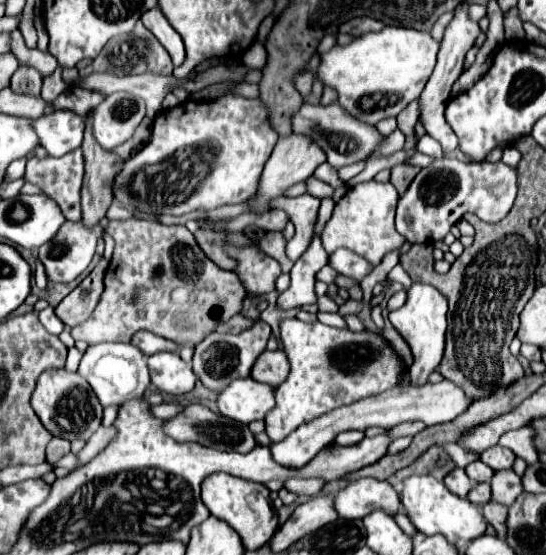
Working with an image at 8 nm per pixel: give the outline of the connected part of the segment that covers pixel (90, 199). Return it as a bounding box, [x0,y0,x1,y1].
[81,115,123,225]

